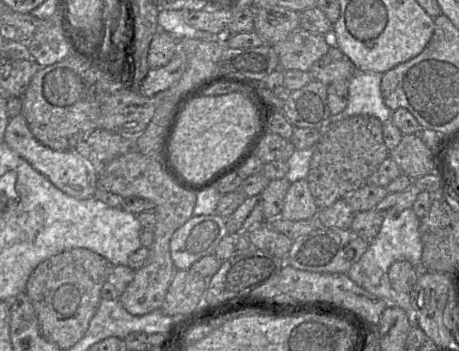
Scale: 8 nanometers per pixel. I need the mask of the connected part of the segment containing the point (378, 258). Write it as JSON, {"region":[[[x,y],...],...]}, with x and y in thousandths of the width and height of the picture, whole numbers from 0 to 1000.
{"region":[[[898,593],[882,595],[863,613],[837,615],[826,661],[804,692],[800,712],[784,738],[754,778],[758,789],[797,829],[834,849],[845,869],[854,858],[891,886],[891,877],[898,877],[891,846],[882,832],[867,832],[854,818],[845,792],[845,772],[850,758],[867,741],[885,741],[902,764],[924,772],[917,744],[919,689],[913,644],[915,621]]]}

